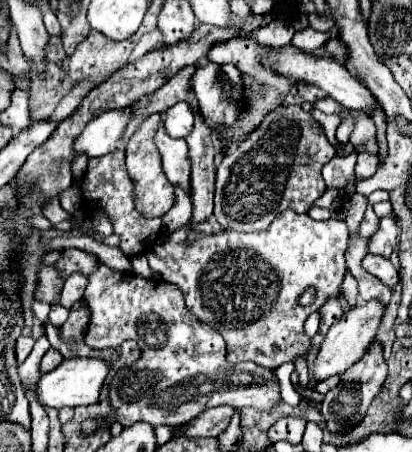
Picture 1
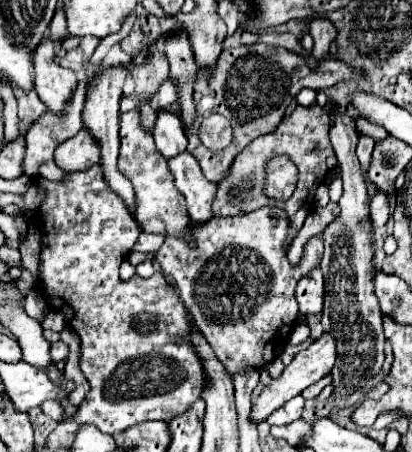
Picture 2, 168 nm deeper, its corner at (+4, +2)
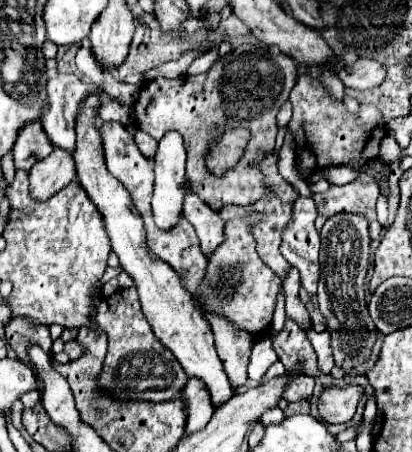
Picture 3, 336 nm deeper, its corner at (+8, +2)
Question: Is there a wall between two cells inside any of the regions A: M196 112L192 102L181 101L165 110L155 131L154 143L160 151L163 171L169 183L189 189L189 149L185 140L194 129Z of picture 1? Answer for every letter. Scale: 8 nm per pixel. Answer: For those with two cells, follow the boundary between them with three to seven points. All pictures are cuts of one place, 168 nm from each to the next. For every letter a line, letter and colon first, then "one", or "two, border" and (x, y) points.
A: two, border (162, 120), (163, 128), (172, 137), (184, 139)

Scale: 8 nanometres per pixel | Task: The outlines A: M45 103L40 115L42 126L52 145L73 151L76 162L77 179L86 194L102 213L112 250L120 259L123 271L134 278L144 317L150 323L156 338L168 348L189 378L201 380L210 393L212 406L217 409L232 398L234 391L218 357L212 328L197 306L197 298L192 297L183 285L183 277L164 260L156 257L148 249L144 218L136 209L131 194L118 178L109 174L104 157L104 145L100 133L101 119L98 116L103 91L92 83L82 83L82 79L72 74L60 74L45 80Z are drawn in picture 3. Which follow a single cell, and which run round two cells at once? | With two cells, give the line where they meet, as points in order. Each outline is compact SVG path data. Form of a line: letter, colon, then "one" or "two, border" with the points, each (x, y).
A: two, border (96, 89), (91, 90), (81, 100), (76, 110), (73, 151)

